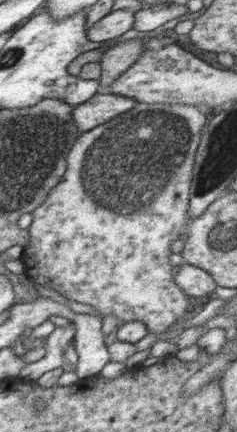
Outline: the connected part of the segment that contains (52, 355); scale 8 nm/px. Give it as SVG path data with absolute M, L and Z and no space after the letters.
M64 326L55 328L54 331L43 341L46 353L40 360L26 364L20 376L28 376L37 380L44 372L52 371L63 366L66 361L63 355L64 346L75 337L75 327Z

